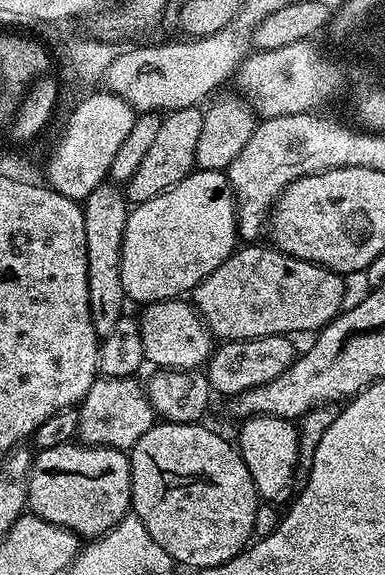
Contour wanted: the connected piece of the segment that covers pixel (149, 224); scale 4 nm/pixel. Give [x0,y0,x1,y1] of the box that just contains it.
[120,168,239,306]

